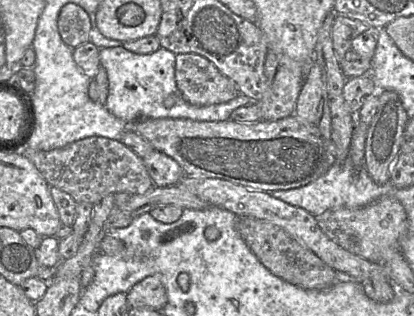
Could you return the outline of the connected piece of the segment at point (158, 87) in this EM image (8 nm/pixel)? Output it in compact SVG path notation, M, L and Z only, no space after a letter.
M121 47L99 50L100 65L105 68L109 82L105 107L117 118L130 124L138 119L186 118L195 121L225 121L241 106L254 104L254 100L239 94L234 99L220 104L195 106L188 103L176 85L176 55L160 47L151 54L136 54Z

